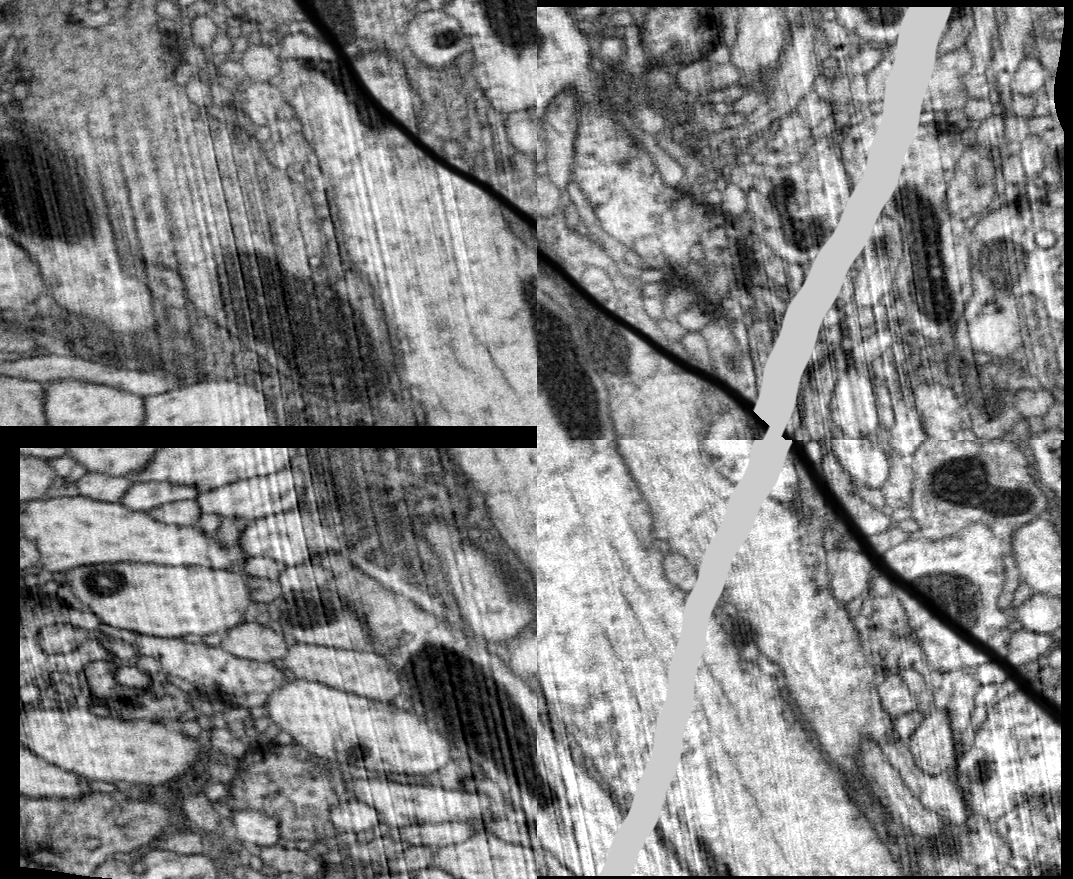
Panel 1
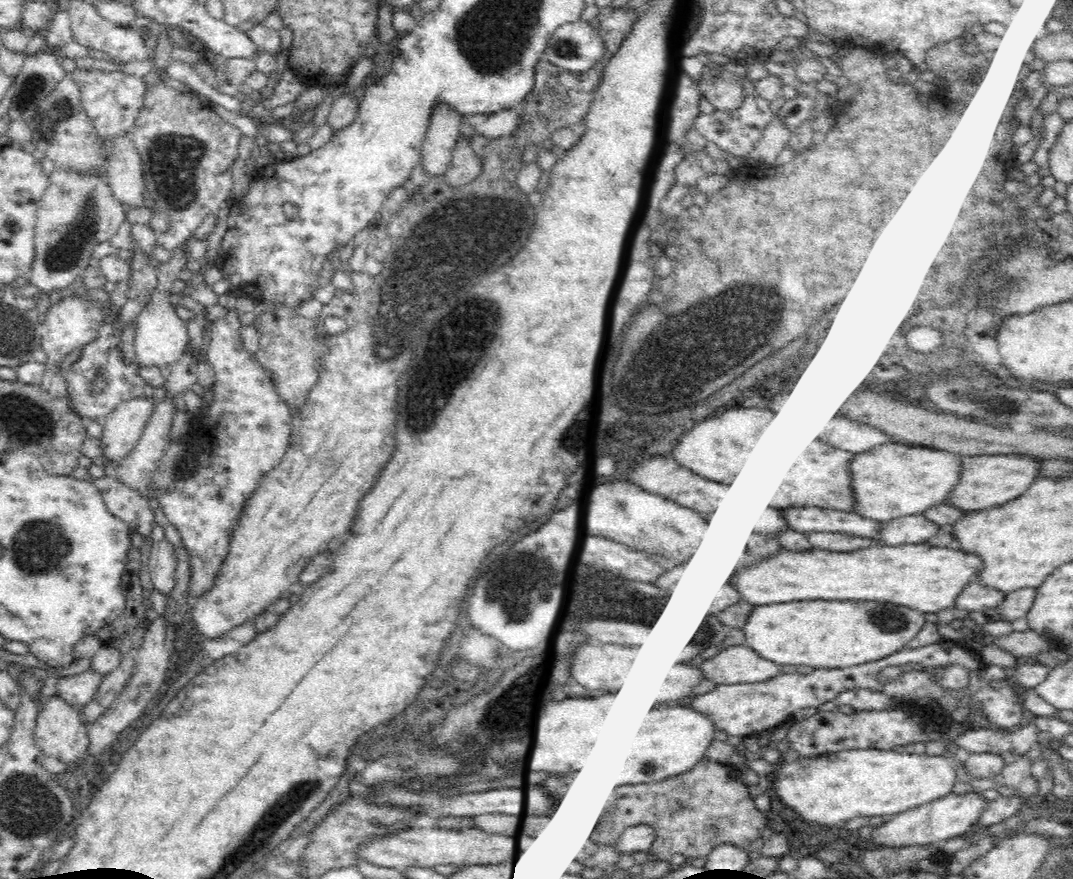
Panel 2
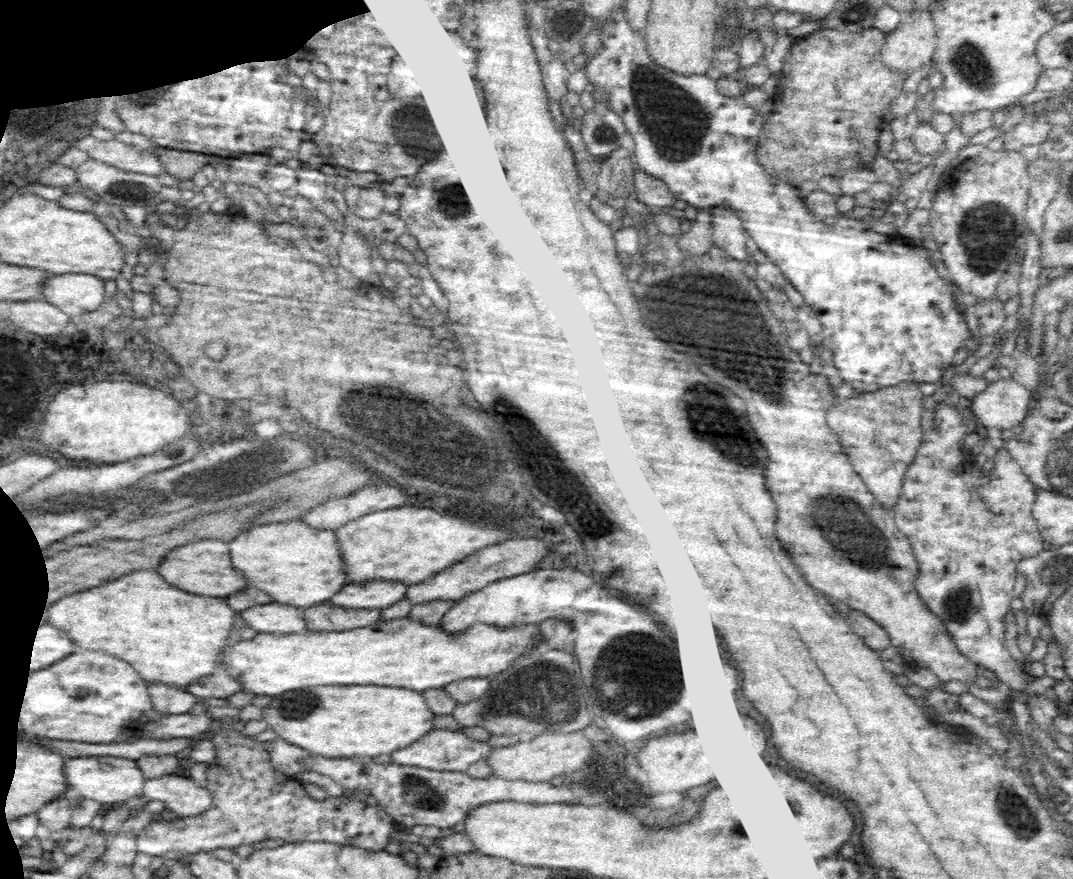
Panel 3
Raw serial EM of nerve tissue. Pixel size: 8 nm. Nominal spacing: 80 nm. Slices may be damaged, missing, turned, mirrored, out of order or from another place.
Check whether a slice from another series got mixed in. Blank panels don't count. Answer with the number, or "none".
none

